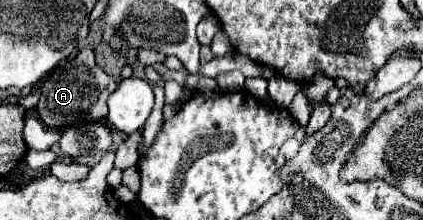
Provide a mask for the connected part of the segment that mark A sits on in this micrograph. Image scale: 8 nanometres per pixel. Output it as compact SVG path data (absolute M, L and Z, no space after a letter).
M81 50L75 60L63 60L43 82L37 112L49 128L65 130L75 124L103 120L107 116L107 98L117 88L111 76L107 76L97 64L93 50Z

